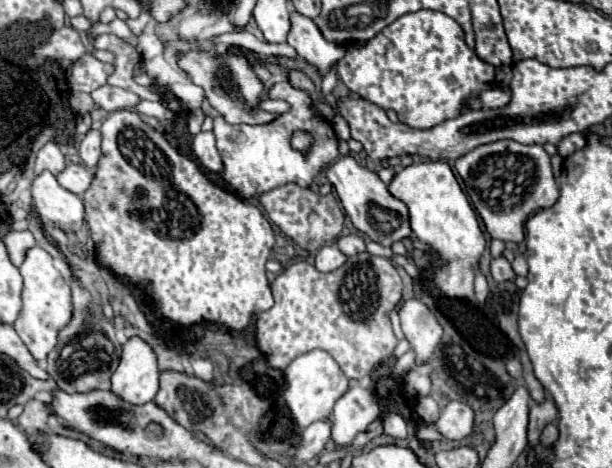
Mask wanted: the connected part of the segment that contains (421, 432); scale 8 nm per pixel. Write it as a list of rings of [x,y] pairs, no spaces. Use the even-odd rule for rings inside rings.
[[[434,424],[432,426],[424,426],[424,428],[418,428],[418,438],[422,440],[422,442],[434,442],[434,440],[446,440],[436,428],[434,428]]]

